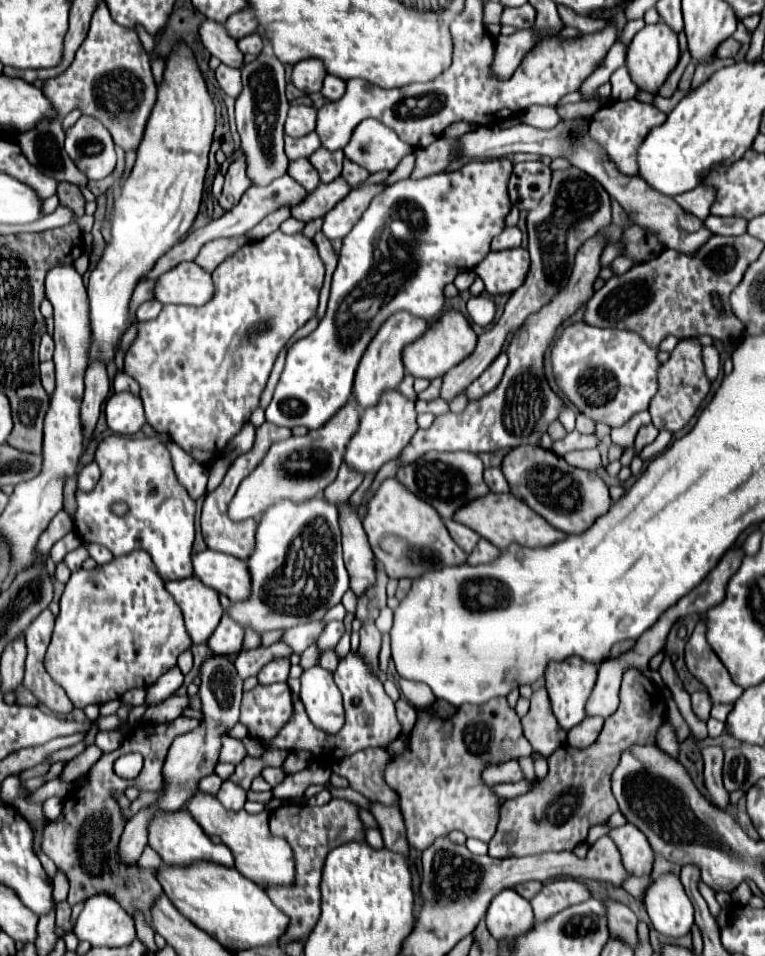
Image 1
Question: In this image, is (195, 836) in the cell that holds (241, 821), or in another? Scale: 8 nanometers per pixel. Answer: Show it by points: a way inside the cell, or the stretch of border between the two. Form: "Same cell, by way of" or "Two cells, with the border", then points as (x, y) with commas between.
Two cells, with the border (189, 812), (194, 817), (194, 820), (196, 820), (196, 822), (200, 824), (202, 830), (204, 830), (204, 832), (206, 832), (206, 834), (210, 837)

